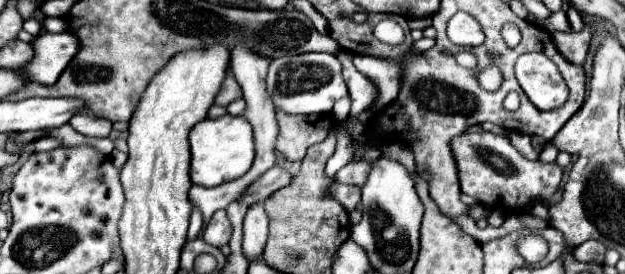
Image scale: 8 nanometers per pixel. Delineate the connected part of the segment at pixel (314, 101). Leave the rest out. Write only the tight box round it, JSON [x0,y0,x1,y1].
[267,54,347,114]

